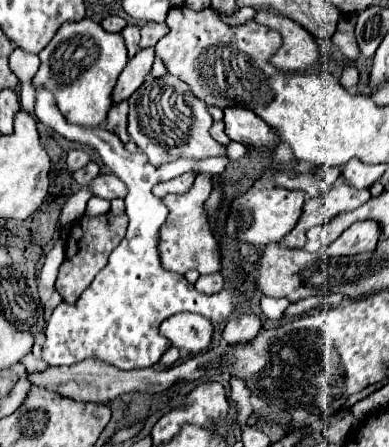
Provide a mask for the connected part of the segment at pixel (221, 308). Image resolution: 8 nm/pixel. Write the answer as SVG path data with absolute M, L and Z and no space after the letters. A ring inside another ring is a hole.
M37 89L35 117L45 127L57 131L65 139L93 147L101 155L103 163L111 169L111 173L123 179L129 187L129 193L125 197L125 213L129 217L127 233L123 241L109 255L109 263L97 273L93 283L79 295L79 299L75 303L61 301L53 309L47 321L43 361L47 361L49 365L75 365L83 359L93 357L119 369L151 367L169 347L167 339L157 339L157 329L163 319L181 311L193 311L213 321L213 327L219 329L219 325L227 317L231 317L237 309L241 309L241 303L249 299L249 295L241 289L241 285L223 289L221 293L215 295L205 295L197 293L197 289L183 275L163 269L159 259L159 231L161 225L167 221L169 209L151 191L151 187L159 181L168 181L186 172L211 173L215 177L221 177L223 169L229 163L227 159L221 157L203 161L177 159L173 163L153 167L145 157L145 153L141 151L129 153L121 143L121 139L109 133L107 129L101 127L87 129L67 123L65 117L59 113L53 95L45 89Z

